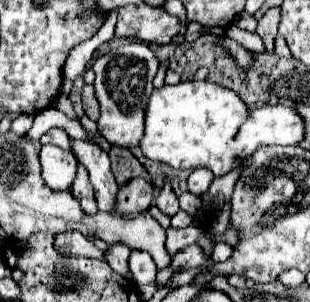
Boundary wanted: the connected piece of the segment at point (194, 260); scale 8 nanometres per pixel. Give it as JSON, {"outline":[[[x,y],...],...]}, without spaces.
{"outline":[[[193,244],[174,254],[169,268],[188,270],[202,265],[208,259],[202,248]]]}

